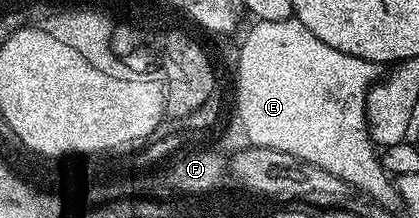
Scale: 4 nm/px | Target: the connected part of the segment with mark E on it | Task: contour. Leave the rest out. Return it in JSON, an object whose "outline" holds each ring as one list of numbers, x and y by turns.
{"outline":[[295,16,286,20,266,20,265,22,256,20,251,24,253,26,249,28,248,35,245,36,244,43,240,46,240,55,236,58,236,114,240,117,241,128,244,129,245,136,243,135,243,137,249,143,252,141,253,147,268,146,272,150,293,154,295,158,300,158,303,162,318,164,318,168,326,168,326,172,334,172,334,176,346,180,346,184,352,189,369,194,371,198,380,200,383,199,383,194,389,193,391,195,394,186,390,181,390,175,384,171,384,167,380,164,377,147,368,133,367,112,365,110,368,91,381,77,381,67,377,63,367,62,358,56,338,52,338,48,330,48,330,44,322,44,322,40,318,40,318,36,314,36,314,32,310,32,310,28,306,28]]}

